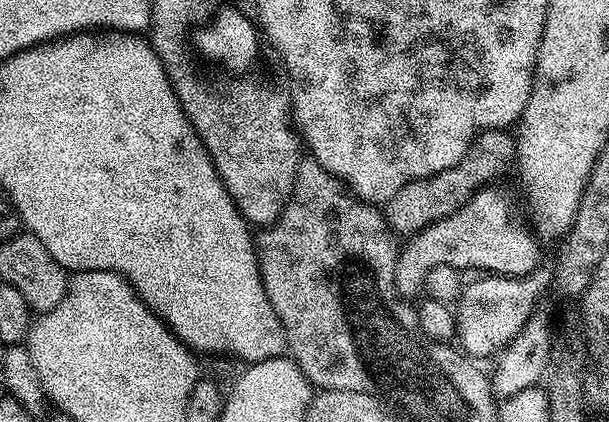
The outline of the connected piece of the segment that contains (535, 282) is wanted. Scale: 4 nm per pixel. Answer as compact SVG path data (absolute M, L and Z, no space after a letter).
M537 266L530 275L513 277L510 275L485 274L476 277L472 284L465 286L454 307L456 317L456 339L463 354L468 357L492 355L504 350L508 342L516 336L518 329L536 314L540 294L552 282L553 268Z

